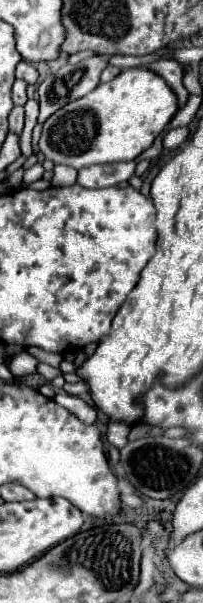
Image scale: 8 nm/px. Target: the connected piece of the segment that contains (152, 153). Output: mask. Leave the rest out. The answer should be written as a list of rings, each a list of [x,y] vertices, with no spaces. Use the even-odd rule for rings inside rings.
[[[161,133],[157,139],[155,139],[153,145],[144,151],[137,159],[136,162],[139,162],[141,160],[145,159],[156,159],[162,150],[162,138],[165,135],[165,133]]]

